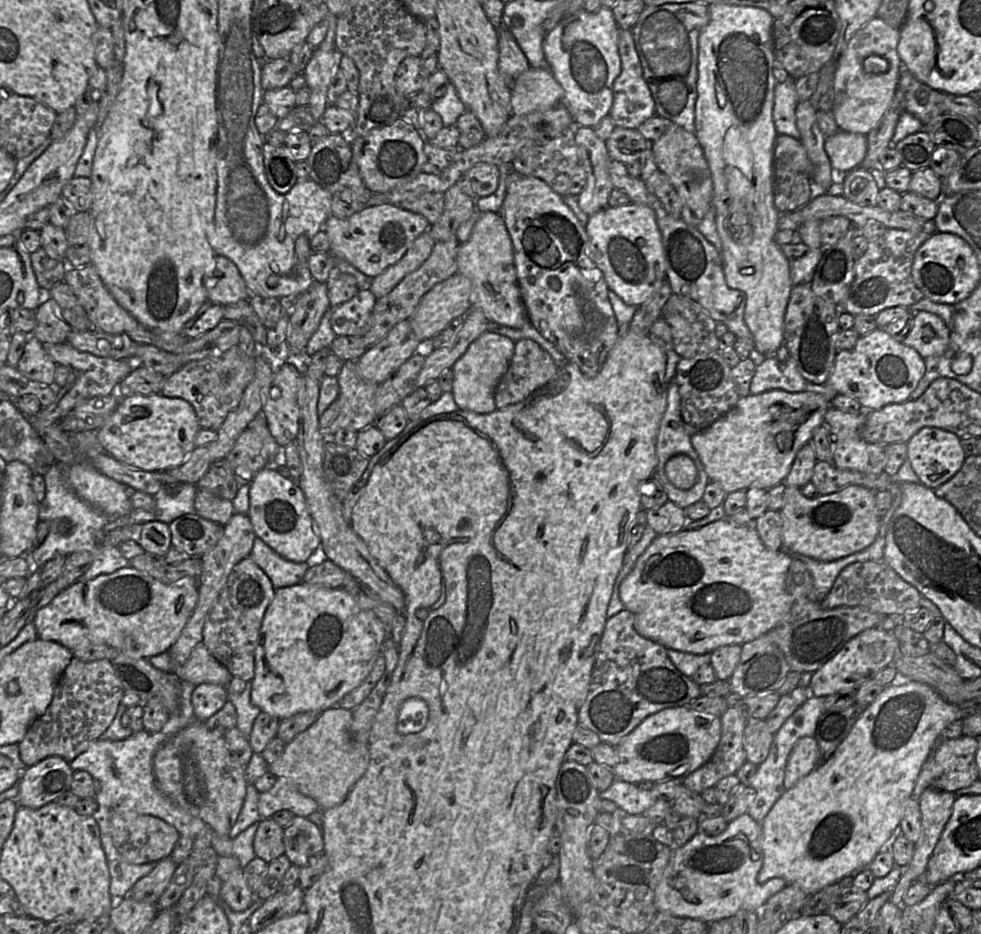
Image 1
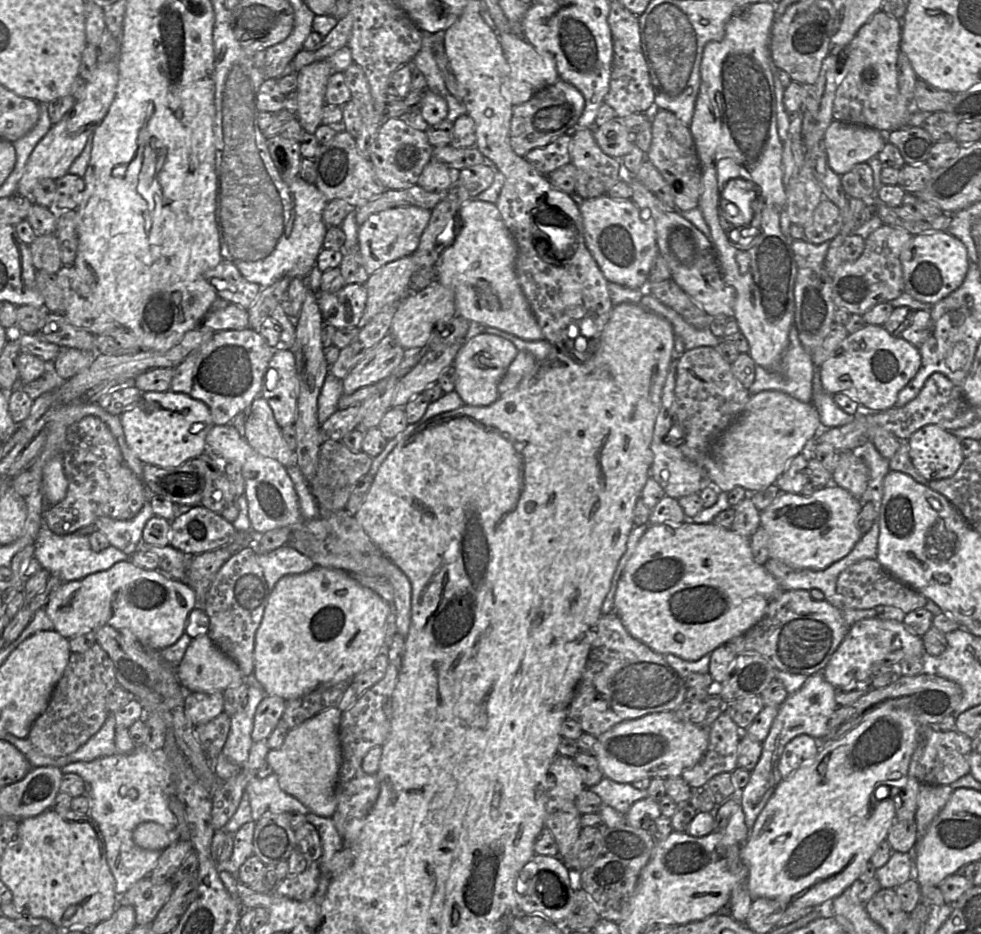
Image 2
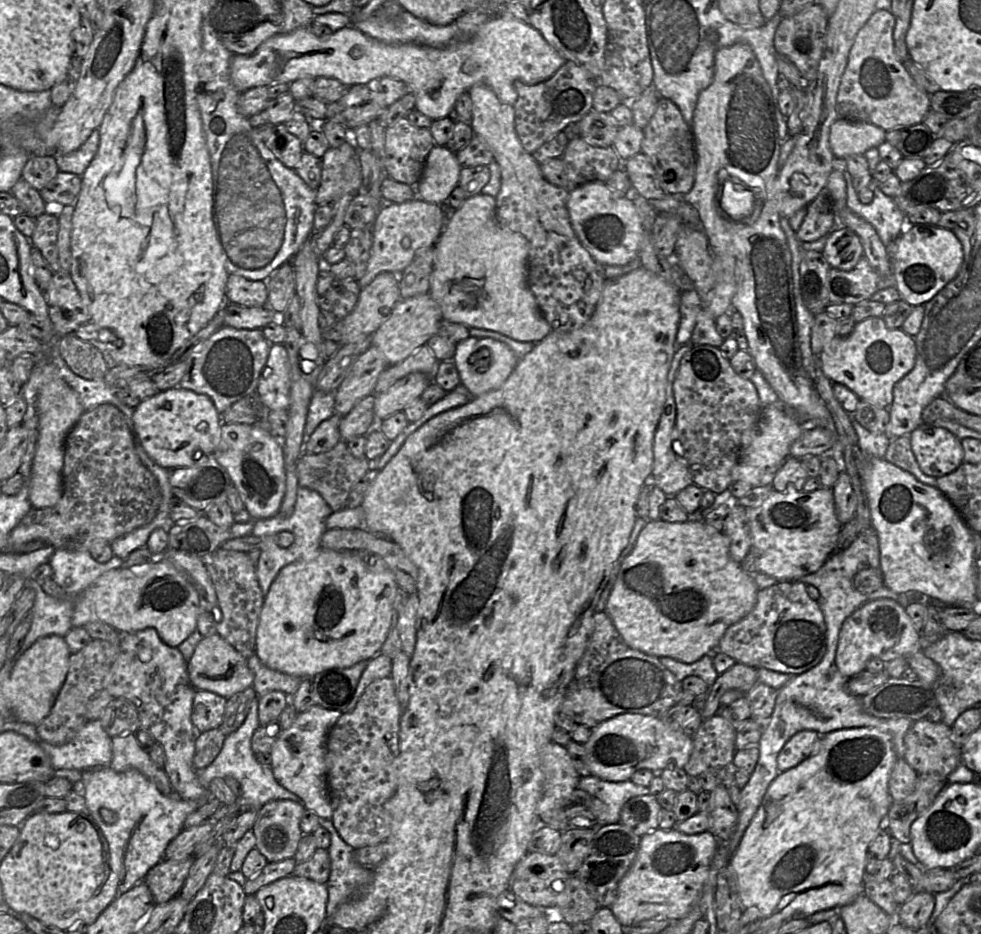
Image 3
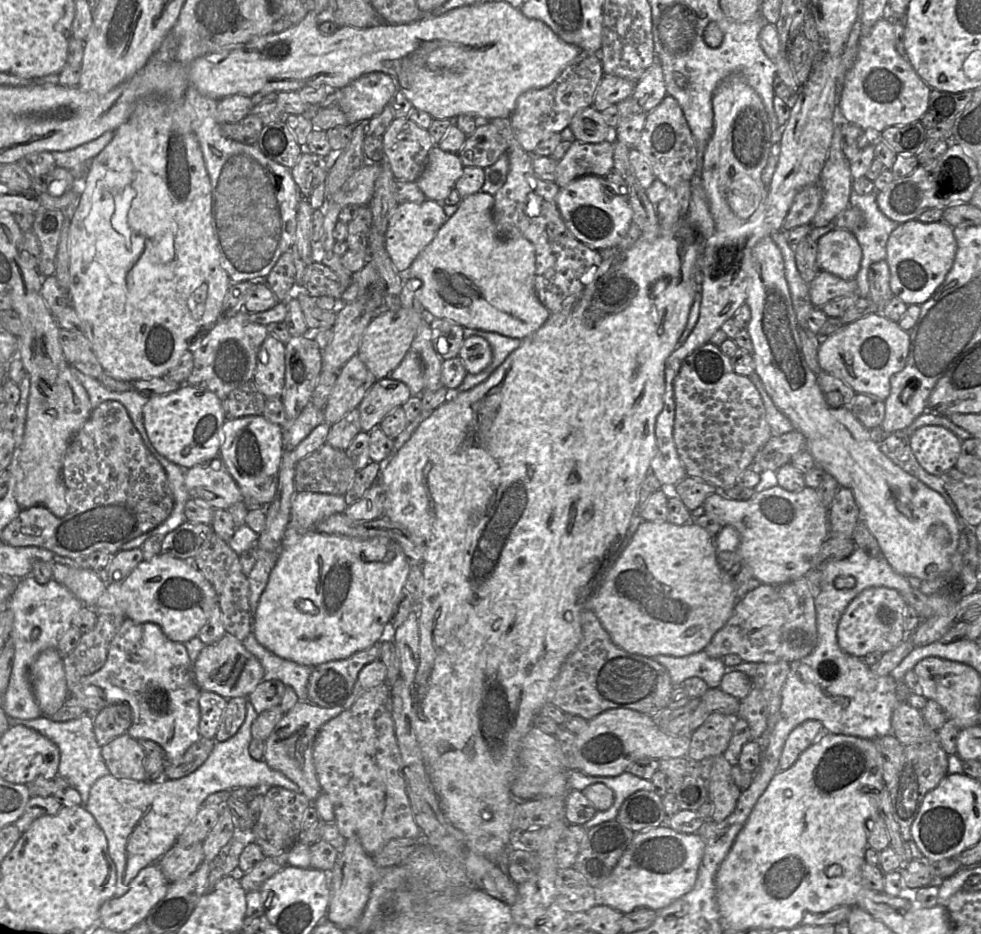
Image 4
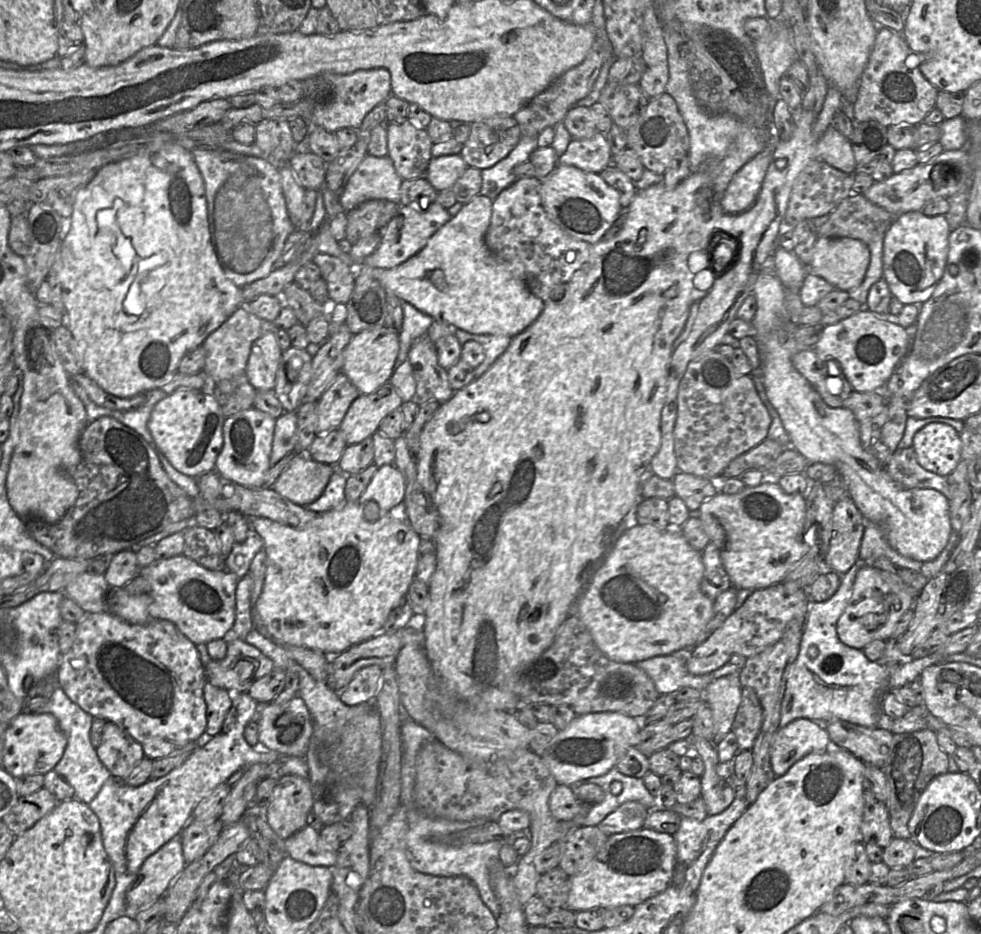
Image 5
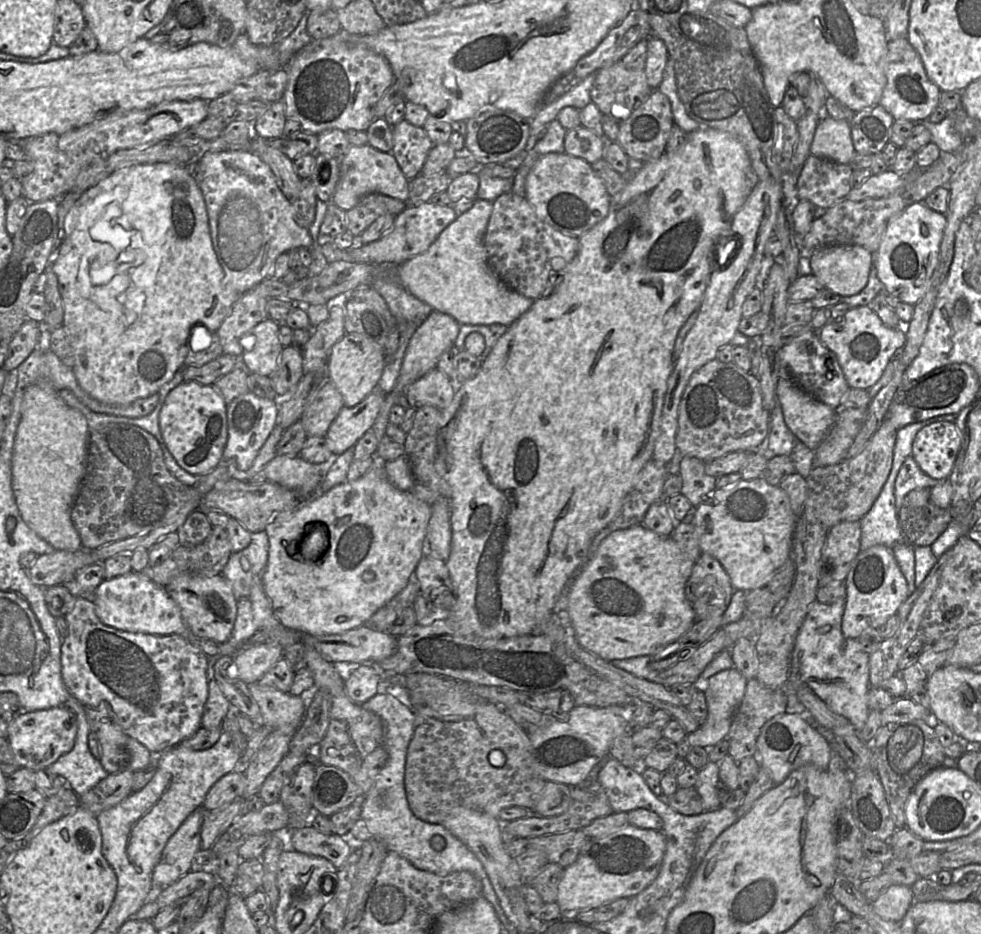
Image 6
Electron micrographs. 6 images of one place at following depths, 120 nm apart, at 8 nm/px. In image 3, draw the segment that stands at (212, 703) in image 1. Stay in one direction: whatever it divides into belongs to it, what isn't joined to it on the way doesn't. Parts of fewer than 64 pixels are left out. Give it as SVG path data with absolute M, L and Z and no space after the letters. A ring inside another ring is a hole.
M197 690L192 706L191 721L197 733L219 728L225 712L227 699L216 693Z

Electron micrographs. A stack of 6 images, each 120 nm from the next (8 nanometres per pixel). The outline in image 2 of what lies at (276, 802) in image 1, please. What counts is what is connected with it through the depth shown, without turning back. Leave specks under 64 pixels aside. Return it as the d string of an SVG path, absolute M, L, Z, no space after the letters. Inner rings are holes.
M274 772L265 778L255 776L247 784L245 791L249 796L254 821L266 812L299 811L304 815L310 812L302 802L280 788L278 777Z

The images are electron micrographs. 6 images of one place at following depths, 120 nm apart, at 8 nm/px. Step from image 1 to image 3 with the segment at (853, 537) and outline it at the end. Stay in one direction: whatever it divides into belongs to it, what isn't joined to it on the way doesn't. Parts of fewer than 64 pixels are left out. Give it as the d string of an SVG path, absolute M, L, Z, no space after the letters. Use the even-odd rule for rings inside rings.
M820 488L812 492L805 492L803 490L777 492L772 489L770 495L759 507L746 508L746 516L752 539L751 549L754 550L754 555L757 559L757 573L761 572L767 574L777 579L779 582L794 581L799 579L800 577L809 575L820 569L821 566L826 562L826 560L836 551L838 534L843 526L836 517L833 491L829 488Z

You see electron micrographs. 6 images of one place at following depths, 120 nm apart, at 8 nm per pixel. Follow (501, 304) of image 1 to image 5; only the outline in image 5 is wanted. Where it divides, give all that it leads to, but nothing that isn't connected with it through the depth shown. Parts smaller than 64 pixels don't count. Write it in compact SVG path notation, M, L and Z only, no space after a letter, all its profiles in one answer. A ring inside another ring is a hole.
M478 194L437 230L416 255L392 269L374 268L373 276L392 292L434 320L472 334L515 337L531 326L545 308L526 283L521 262L497 258L485 243L493 200Z

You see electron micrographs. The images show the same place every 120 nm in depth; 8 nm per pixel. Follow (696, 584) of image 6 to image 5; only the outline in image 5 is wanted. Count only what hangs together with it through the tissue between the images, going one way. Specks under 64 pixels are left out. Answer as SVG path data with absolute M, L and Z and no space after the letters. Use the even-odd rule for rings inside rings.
M710 542L701 553L704 564L701 591L708 598L715 600L729 589L732 583L722 563L719 550L713 543Z

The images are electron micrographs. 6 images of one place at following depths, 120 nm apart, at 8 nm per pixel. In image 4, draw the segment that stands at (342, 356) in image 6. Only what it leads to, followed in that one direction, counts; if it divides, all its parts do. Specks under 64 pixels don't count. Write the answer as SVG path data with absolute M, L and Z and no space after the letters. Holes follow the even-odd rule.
M401 307L399 310L388 310L373 318L367 326L357 356L377 381L388 378L388 375L400 365L407 352L411 349L421 317L427 318L423 309L422 312L416 312L412 308Z

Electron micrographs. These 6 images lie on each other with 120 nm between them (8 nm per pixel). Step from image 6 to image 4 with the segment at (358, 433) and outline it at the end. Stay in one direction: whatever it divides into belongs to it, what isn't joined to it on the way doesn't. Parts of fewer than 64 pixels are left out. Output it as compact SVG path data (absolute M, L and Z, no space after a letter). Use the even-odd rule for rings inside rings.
M390 378L376 381L358 407L361 430L370 433L379 428L382 420L394 409L402 407L410 397L410 389L401 381Z

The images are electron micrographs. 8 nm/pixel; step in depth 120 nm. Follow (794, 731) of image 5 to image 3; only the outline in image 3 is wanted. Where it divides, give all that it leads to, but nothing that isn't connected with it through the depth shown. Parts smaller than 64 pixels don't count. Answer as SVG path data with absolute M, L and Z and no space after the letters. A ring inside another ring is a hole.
M811 729L795 733L779 753L778 770L783 772L803 762L814 753L820 739L821 735Z

